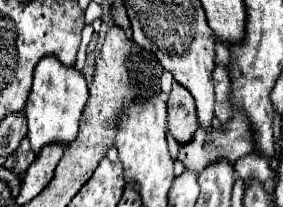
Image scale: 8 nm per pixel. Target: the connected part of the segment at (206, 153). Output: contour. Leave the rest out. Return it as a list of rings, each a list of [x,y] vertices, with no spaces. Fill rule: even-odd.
[[[237,111],[221,129],[197,129],[193,141],[181,145],[179,161],[187,171],[199,173],[199,169],[205,169],[211,161],[219,161],[219,157],[227,157],[233,165],[251,151],[253,135],[249,121]]]

